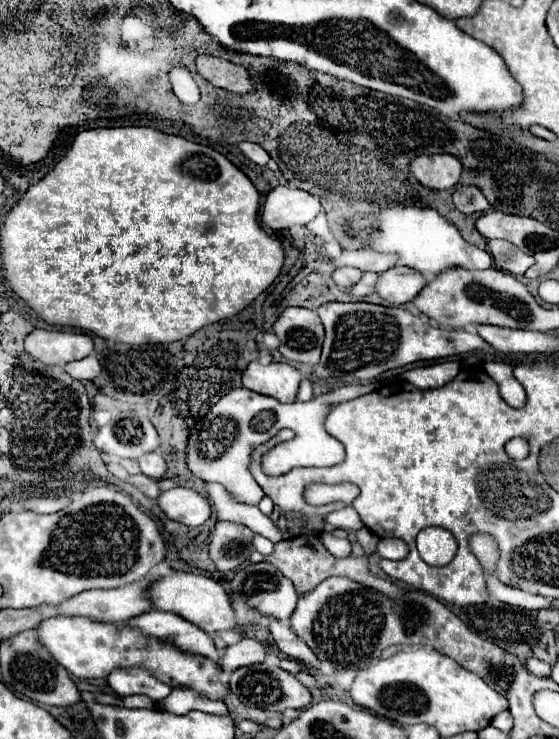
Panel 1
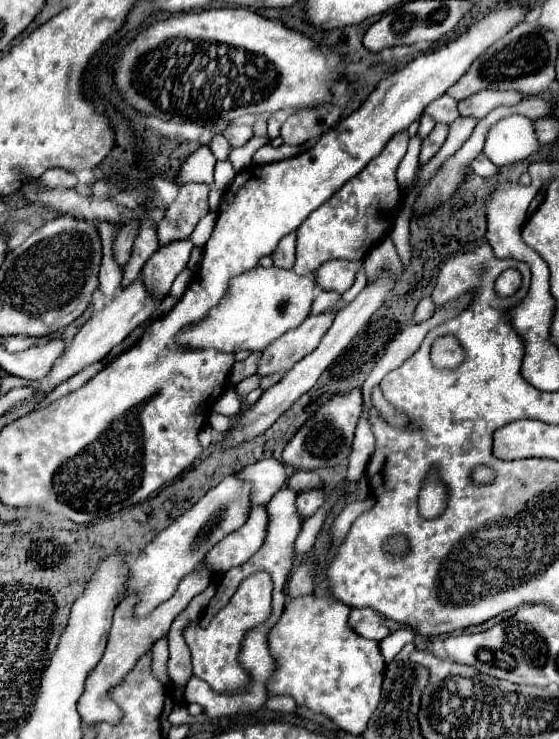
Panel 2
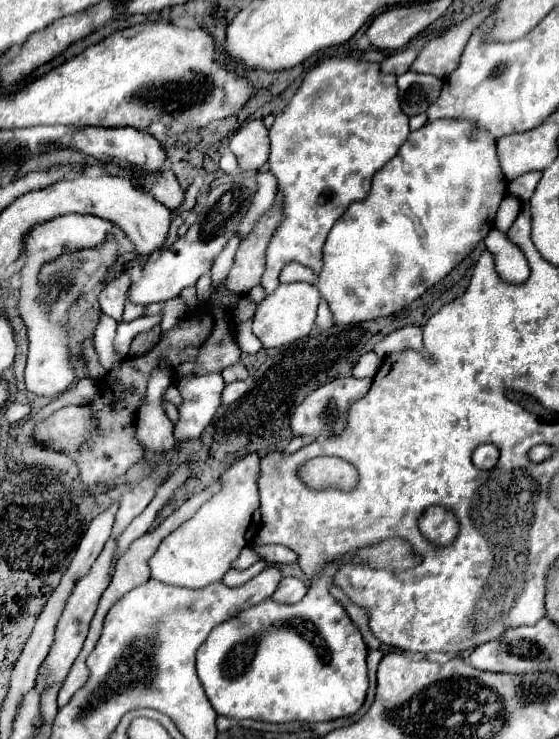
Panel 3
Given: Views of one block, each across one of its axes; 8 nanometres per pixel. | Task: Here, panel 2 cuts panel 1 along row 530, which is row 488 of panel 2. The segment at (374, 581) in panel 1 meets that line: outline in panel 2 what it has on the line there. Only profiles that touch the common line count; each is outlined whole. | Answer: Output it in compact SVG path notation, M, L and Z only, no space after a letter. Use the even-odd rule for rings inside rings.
M320 488L304 490L304 492L298 492L296 506L298 506L298 512L308 518L308 516L312 516L324 504L324 500L326 500L324 490L320 490Z

